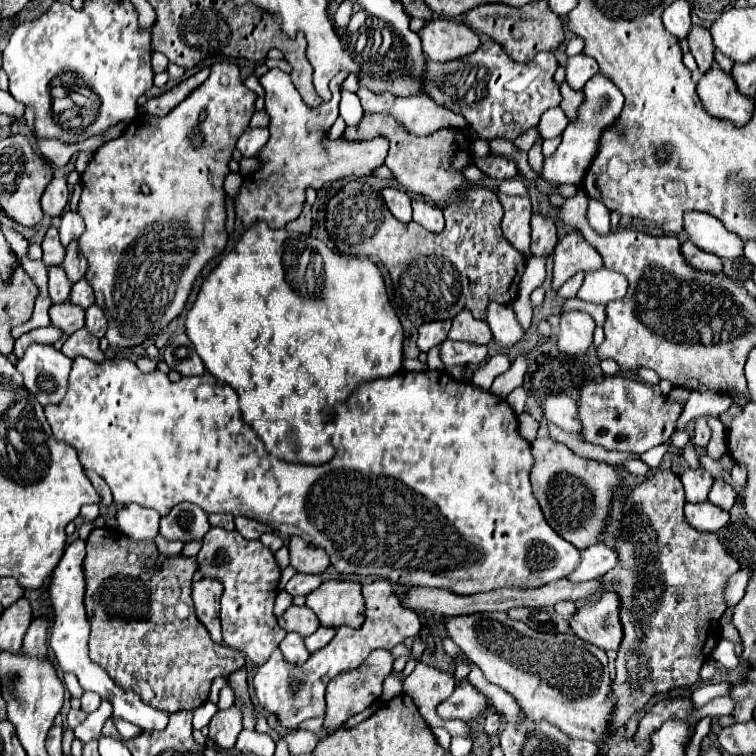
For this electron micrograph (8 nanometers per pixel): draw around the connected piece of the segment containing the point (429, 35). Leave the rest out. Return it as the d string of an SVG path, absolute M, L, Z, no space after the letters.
M448 18L430 20L418 34L422 38L426 56L436 62L468 56L480 46L480 38L470 26Z

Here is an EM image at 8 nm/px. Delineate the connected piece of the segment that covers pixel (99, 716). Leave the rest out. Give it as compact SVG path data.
M103 700L98 710L90 712L88 718L78 728L74 728L76 738L80 738L82 742L90 742L92 738L100 738L100 730L104 726L104 722L112 715L112 711L110 702Z

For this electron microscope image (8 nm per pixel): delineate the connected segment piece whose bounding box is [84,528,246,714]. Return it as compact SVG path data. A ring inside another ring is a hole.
M94 528L86 540L84 606L92 624L90 658L100 664L122 690L136 692L146 704L168 714L178 710L196 710L206 702L210 684L216 676L228 676L246 664L240 652L212 642L208 630L196 618L190 598L192 576L196 570L198 564L194 558L164 558L156 550L154 542L134 542L124 534L112 532L110 528ZM168 576L178 578L176 582L182 592L182 606L188 610L182 620L172 612L172 608L164 612L164 620L152 622L148 616L148 606L144 604L138 604L142 610L134 610L134 614L116 606L114 598L130 600L130 594L136 594L138 588L154 592L156 586Z

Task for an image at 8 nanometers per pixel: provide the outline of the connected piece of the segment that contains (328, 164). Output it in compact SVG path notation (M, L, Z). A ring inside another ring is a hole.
M272 68L260 78L266 90L266 112L270 114L270 140L258 154L262 168L244 178L240 194L234 200L236 216L242 220L244 228L250 228L258 222L266 222L270 228L284 228L290 220L298 218L304 204L304 190L308 186L318 190L324 184L340 180L344 176L370 176L372 170L384 162L388 152L386 138L374 138L366 142L324 140L324 132L339 116L340 82L344 78L346 74L342 72L332 80L332 100L324 102L318 108L308 108L302 102L290 74Z

